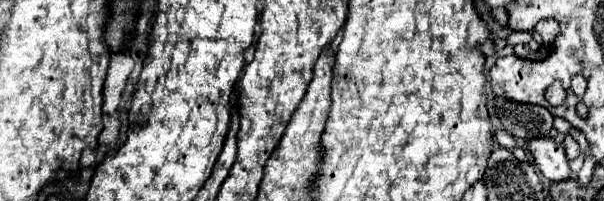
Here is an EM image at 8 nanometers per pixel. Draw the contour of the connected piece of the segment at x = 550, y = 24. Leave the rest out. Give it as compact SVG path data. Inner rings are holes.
M544 19L534 27L534 33L542 39L544 47L550 47L554 37L558 35L558 21L556 19Z

